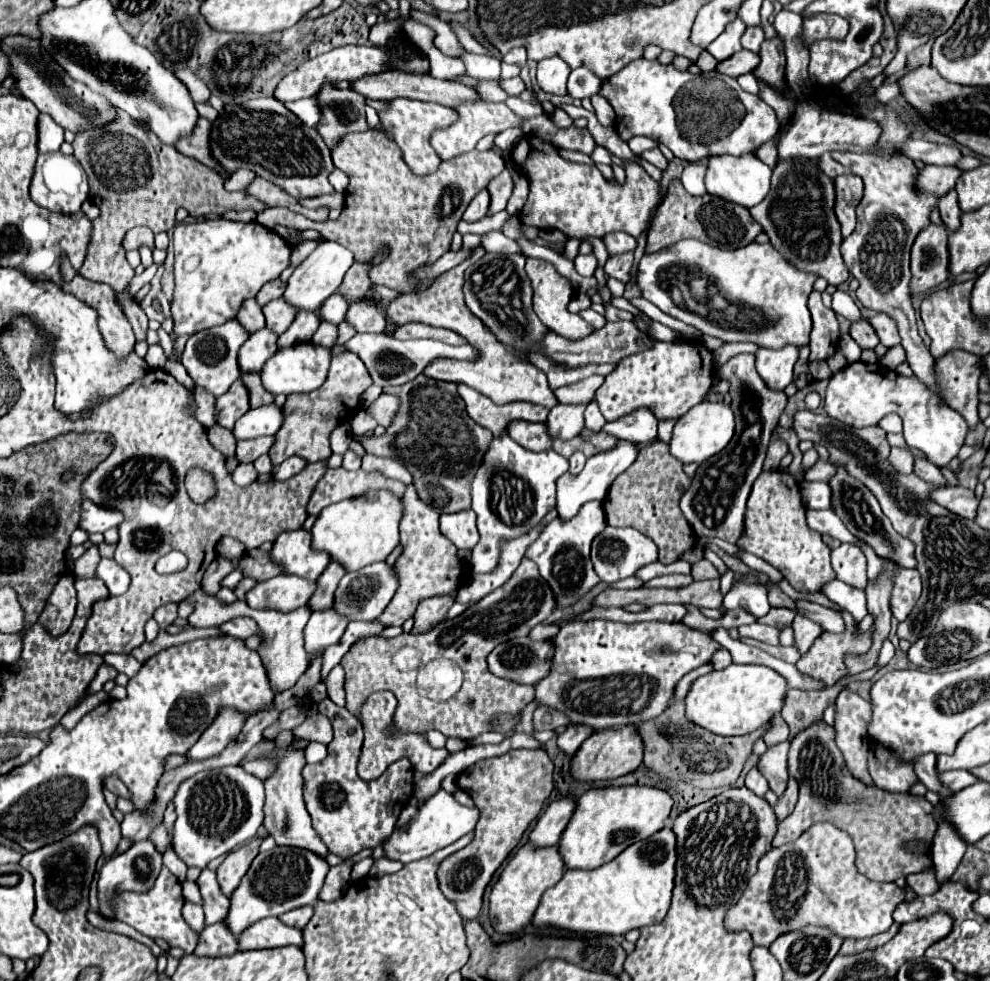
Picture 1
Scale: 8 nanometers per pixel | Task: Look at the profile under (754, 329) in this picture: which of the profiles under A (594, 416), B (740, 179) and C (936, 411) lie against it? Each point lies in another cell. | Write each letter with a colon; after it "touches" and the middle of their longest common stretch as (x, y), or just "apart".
A: apart
B: apart
C: apart

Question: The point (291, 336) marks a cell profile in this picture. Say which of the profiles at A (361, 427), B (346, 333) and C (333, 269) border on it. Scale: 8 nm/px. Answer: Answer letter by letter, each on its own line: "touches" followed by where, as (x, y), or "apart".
A: apart
B: apart
C: touches (307, 310)

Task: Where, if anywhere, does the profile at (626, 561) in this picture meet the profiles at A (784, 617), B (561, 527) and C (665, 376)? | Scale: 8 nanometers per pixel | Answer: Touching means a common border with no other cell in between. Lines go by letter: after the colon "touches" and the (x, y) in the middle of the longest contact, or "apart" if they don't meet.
A: apart
B: touches (589, 553)
C: apart

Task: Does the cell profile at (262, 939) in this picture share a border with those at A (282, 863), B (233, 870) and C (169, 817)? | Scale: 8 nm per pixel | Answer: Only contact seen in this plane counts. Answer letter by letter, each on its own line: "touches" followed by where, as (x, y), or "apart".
A: touches (256, 921)
B: apart
C: apart

